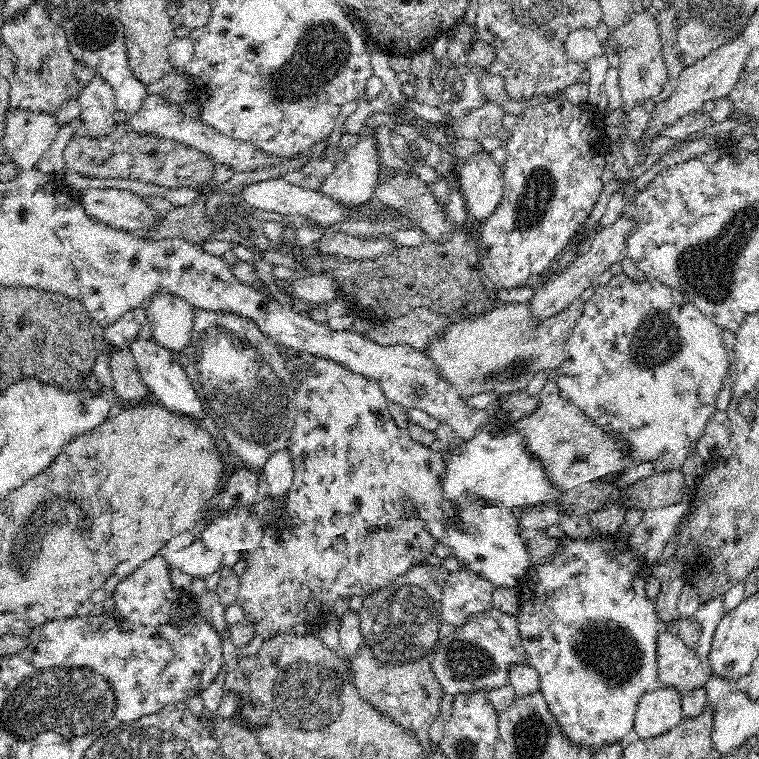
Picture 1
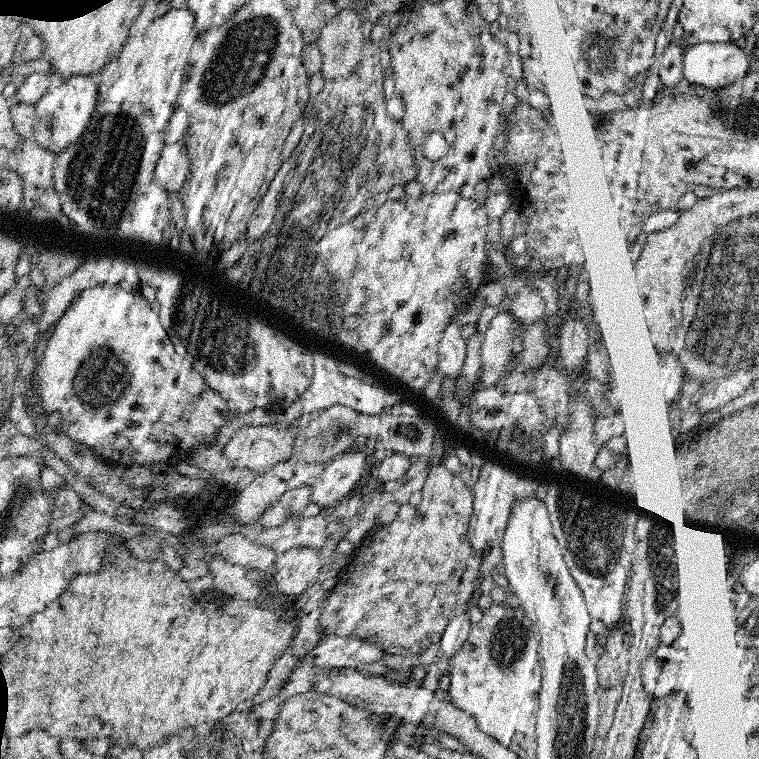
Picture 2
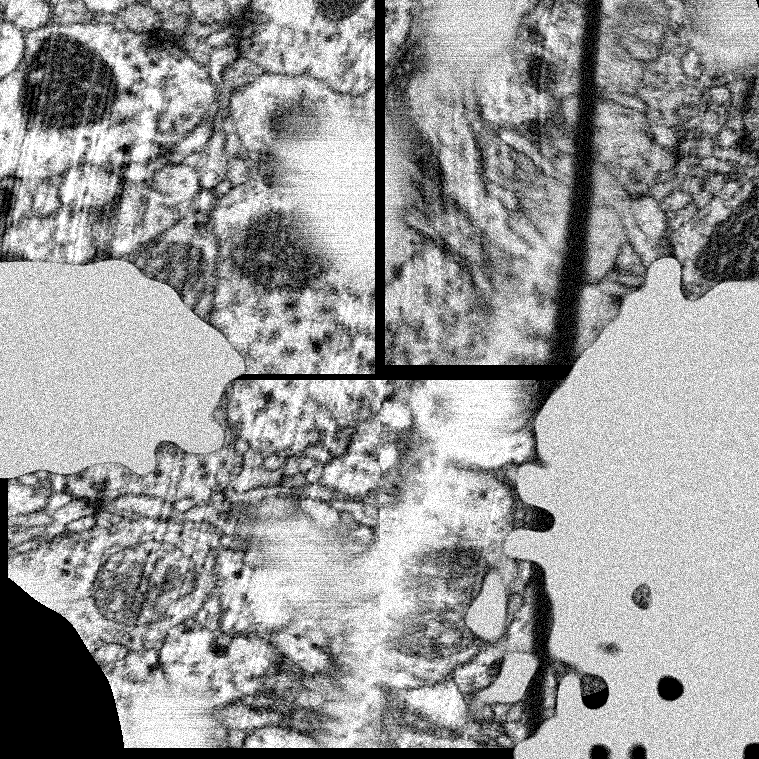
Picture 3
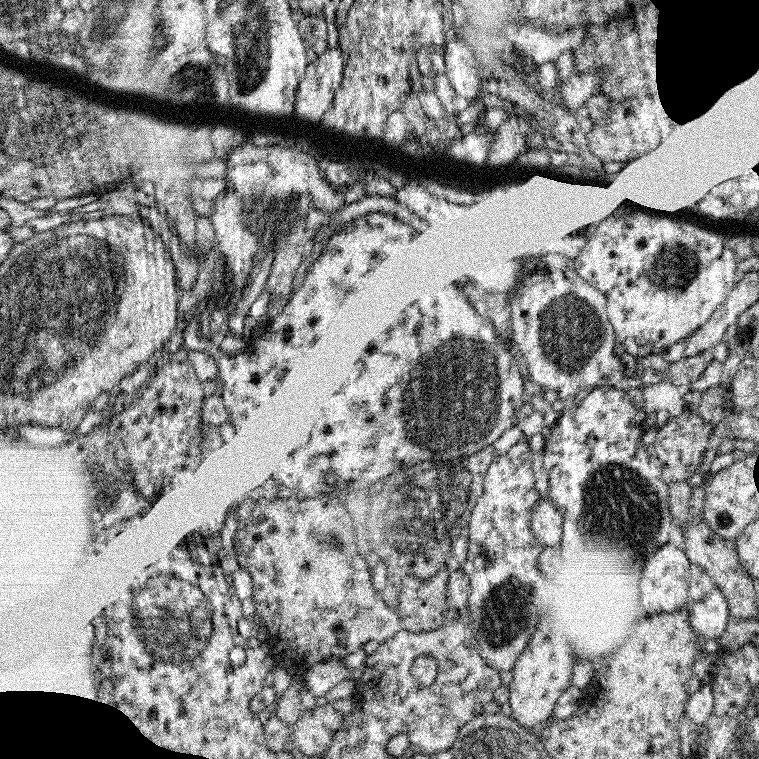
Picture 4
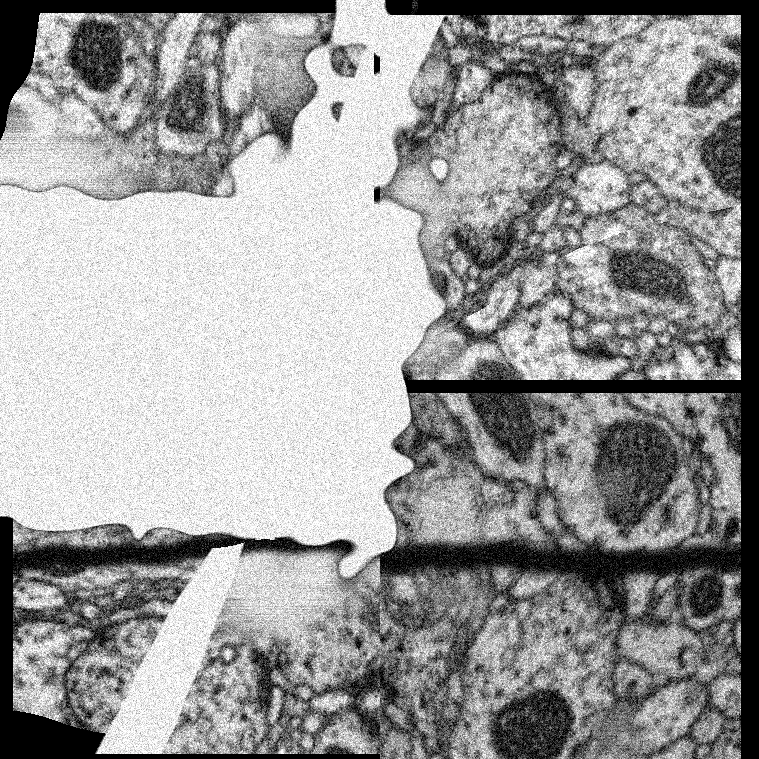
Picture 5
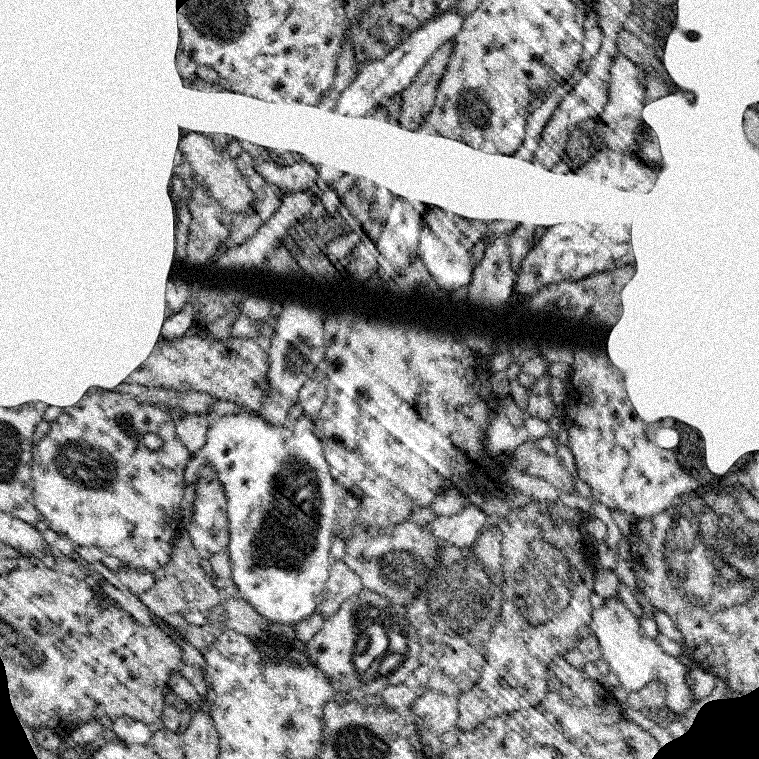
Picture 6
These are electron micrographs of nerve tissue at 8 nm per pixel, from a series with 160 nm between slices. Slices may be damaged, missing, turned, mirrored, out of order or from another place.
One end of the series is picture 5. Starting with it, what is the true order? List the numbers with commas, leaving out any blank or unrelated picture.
5, 2, 4, 3, 1, 6

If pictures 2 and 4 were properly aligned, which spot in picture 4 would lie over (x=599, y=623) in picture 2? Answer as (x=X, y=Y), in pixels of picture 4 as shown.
(x=197, y=2)

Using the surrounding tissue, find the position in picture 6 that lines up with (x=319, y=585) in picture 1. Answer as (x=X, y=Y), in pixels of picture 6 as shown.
(x=469, y=477)

